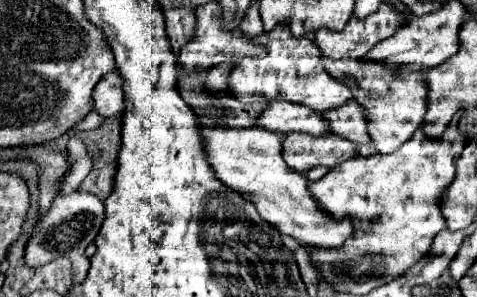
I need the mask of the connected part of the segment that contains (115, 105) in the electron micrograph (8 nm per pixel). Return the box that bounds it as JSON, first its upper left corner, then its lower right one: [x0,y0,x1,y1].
[92,72,124,118]

